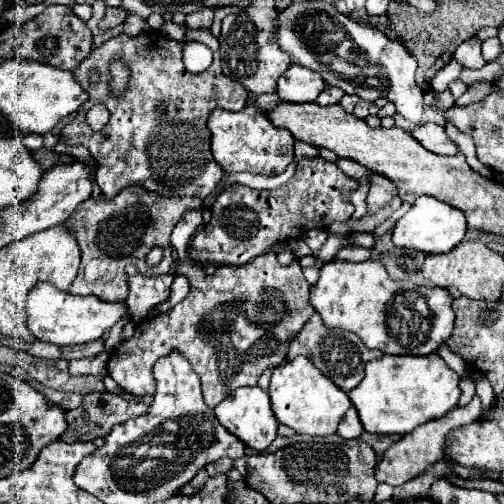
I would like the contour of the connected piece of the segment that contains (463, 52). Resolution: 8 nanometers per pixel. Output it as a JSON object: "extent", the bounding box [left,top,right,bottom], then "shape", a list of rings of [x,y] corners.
{"extent":[454,37,486,69],"shape":[[[470,37],[456,47],[454,59],[458,59],[458,63],[462,63],[468,69],[482,69],[486,65],[480,53],[480,41],[476,37]]]}

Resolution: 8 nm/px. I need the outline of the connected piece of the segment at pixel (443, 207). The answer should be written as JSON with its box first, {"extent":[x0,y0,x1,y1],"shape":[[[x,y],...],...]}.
{"extent":[392,195,466,253],"shape":[[[422,195],[416,199],[412,209],[396,223],[392,243],[396,247],[408,247],[424,253],[448,253],[464,239],[464,235],[466,235],[466,219],[462,211],[430,195]]]}

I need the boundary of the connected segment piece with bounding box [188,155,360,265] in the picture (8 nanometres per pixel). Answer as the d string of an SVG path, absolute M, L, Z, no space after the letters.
M320 155L302 157L298 161L298 169L296 169L294 177L286 185L282 185L280 189L270 191L270 195L264 193L264 191L250 191L242 185L228 187L216 197L216 201L210 209L210 213L212 213L210 223L202 225L198 229L198 233L192 237L192 243L190 243L190 249L188 249L190 259L196 261L196 263L246 265L250 259L270 251L270 247L274 243L286 241L290 237L304 237L310 229L326 229L332 223L348 221L350 215L352 215L352 205L348 201L344 201L344 191L346 189L358 189L358 187L360 187L360 183L354 177L348 177L346 173L342 173L338 169L336 163L326 161Z

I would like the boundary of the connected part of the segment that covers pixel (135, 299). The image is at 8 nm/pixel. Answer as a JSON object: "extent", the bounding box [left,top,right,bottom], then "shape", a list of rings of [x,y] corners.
{"extent":[126,265,174,321],"shape":[[[134,265],[126,267],[126,273],[130,285],[130,295],[126,299],[126,305],[130,307],[130,311],[134,311],[134,321],[142,321],[150,309],[168,301],[174,275],[168,273],[160,277],[144,277],[138,275]]]}

